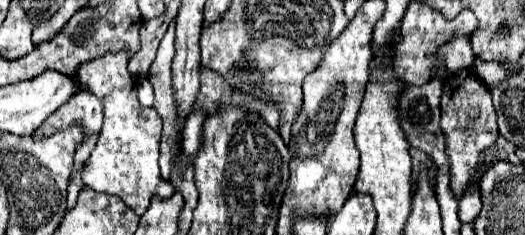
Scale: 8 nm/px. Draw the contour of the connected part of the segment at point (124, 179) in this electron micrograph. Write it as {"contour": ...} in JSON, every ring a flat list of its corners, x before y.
{"contour":[[106,53,100,59,84,63,76,77,86,83,104,105,104,125,96,149,92,151,82,171,82,181,98,191,120,197,136,215,144,215,152,197,168,199,176,189,170,181,160,179,158,169,158,145,162,133,160,115,154,109,142,109,136,97,136,81,128,73,128,53]]}

